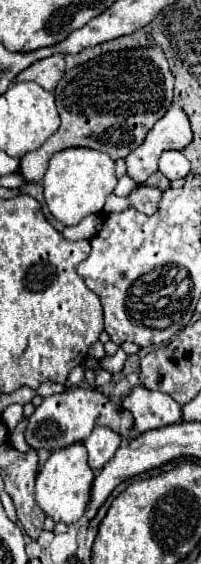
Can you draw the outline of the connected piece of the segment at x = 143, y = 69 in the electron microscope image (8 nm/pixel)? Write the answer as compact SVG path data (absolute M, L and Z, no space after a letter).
M157 45L103 53L69 69L55 89L61 127L37 151L21 157L19 173L27 181L41 181L49 157L69 147L89 147L109 153L115 161L125 159L145 141L151 125L155 125L155 121L159 121L159 117L171 107L173 83L175 77L169 69L167 57Z

